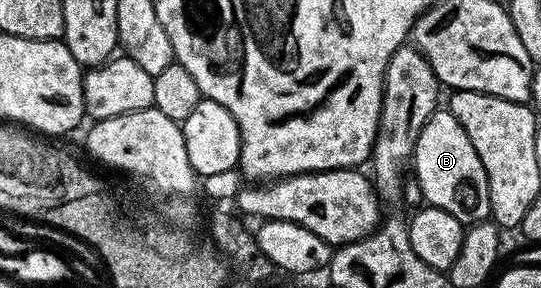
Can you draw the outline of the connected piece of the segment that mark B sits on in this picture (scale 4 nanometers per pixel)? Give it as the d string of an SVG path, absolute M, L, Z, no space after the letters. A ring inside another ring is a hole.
M438 108L430 120L426 120L416 141L414 166L415 162L416 182L427 205L442 208L465 224L485 221L491 215L486 168L482 168L482 160L478 160L478 152L474 152L470 136L466 136L462 124L458 124L447 108Z

